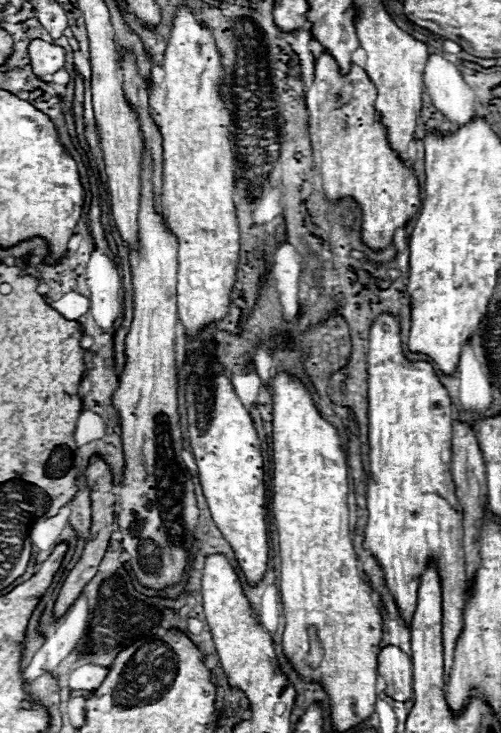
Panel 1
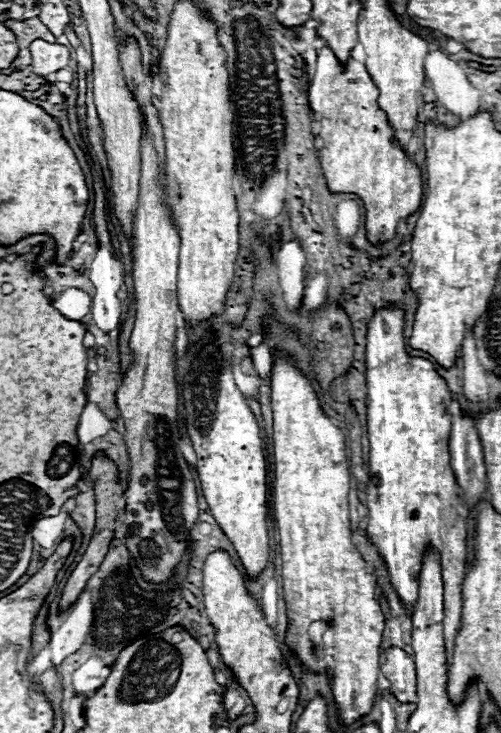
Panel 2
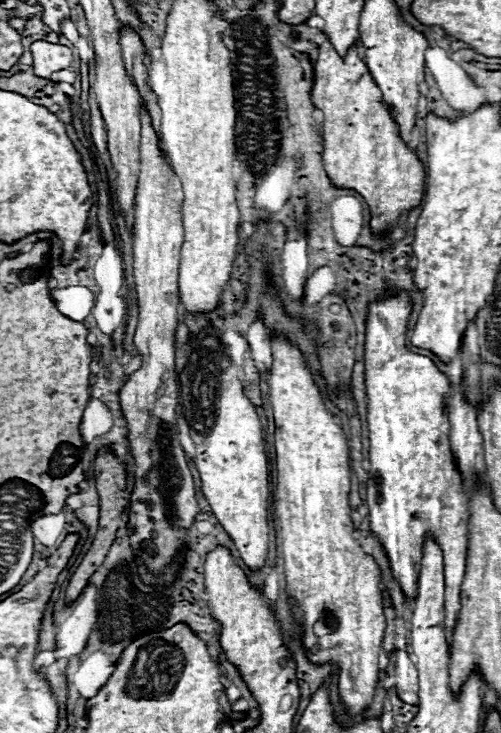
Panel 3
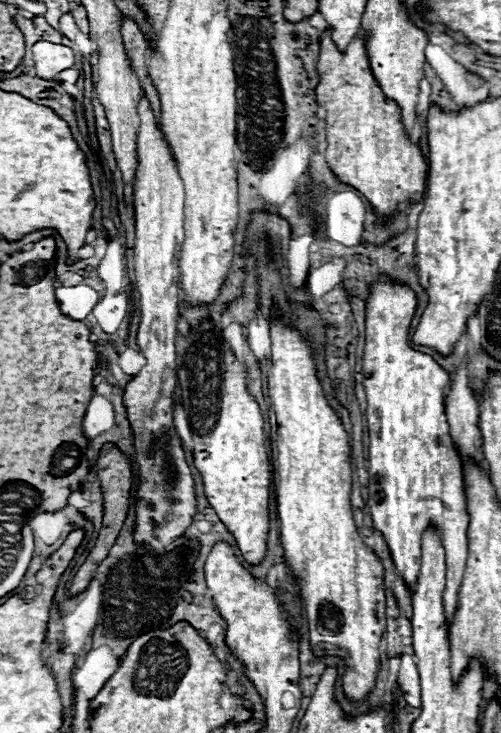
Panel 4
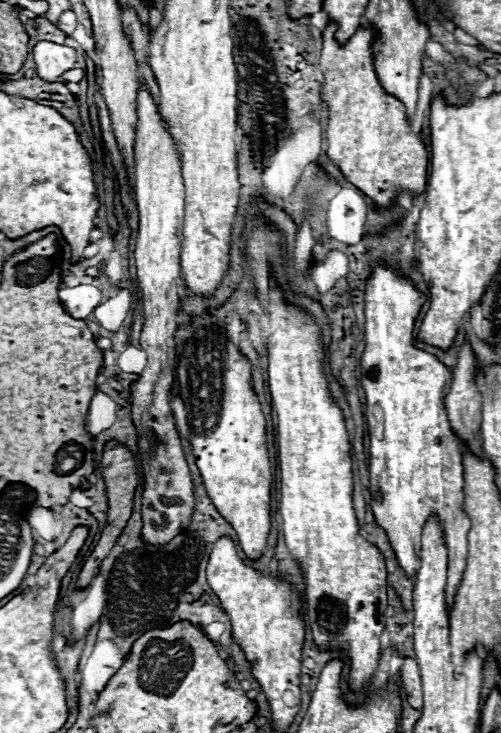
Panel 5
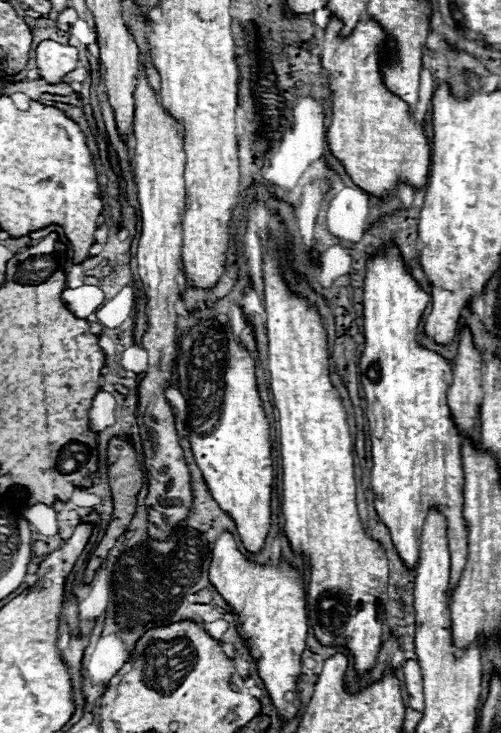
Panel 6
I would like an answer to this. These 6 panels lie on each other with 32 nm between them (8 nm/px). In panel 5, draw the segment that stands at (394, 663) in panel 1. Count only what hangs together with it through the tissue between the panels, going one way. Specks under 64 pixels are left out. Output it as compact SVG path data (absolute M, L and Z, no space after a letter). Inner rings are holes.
M408 656L404 658L404 664L400 668L400 682L410 706L422 708L422 680L420 680L420 670L414 658L408 658Z

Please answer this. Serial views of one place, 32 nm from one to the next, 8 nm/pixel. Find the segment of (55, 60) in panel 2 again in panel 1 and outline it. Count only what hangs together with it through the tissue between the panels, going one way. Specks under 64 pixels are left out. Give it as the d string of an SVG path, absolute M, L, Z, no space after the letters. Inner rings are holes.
M32 40L28 44L28 56L30 56L32 72L38 78L44 78L44 76L54 74L60 68L64 68L64 50L60 46L48 44L44 40Z

